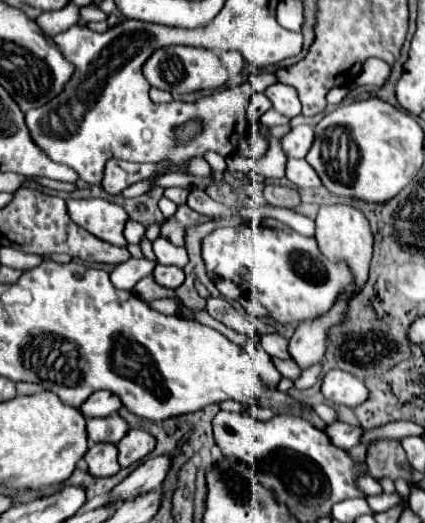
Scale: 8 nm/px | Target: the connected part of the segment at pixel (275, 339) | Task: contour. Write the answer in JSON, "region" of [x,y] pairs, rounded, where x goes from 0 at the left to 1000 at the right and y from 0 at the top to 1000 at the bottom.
{"region":[[[626,637],[612,648],[616,648],[616,663],[626,667],[631,679],[659,683],[659,686],[682,686],[682,679],[678,679],[678,648],[668,648],[659,637]]]}

